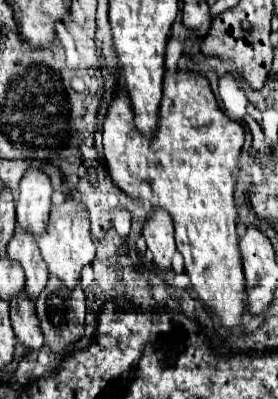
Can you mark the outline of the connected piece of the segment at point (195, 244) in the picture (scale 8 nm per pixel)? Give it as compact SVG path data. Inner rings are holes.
M166 69L158 117L160 127L154 131L154 137L142 135L134 127L134 109L124 85L118 83L114 87L102 125L104 157L110 167L112 179L126 195L140 199L144 205L164 207L170 211L176 229L176 247L184 257L184 271L190 277L194 293L220 315L226 327L238 325L244 311L244 271L236 235L238 211L234 205L234 185L238 179L238 157L246 137L244 127L228 119L226 113L218 107L210 83L204 75L184 69Z

